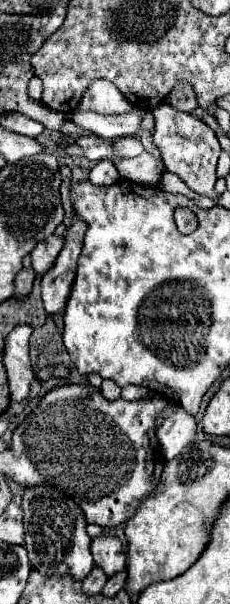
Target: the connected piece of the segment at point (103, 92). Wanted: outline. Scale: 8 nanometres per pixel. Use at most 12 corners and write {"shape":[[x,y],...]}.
{"shape":[[98,79],[82,97],[80,109],[130,113],[134,107],[118,87]]}

